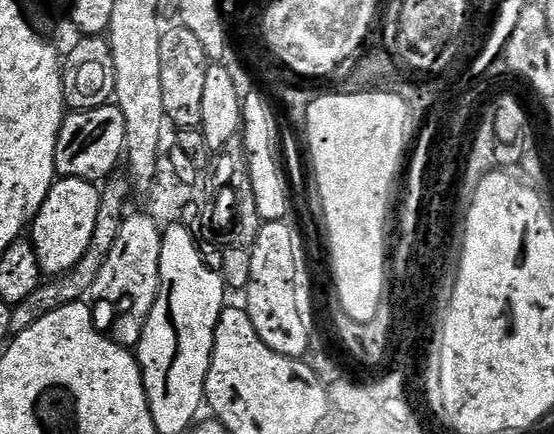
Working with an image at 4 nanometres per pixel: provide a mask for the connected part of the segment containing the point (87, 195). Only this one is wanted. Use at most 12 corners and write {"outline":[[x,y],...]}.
{"outline":[[59,178],[29,227],[44,275],[69,274],[97,225],[100,187]]}

